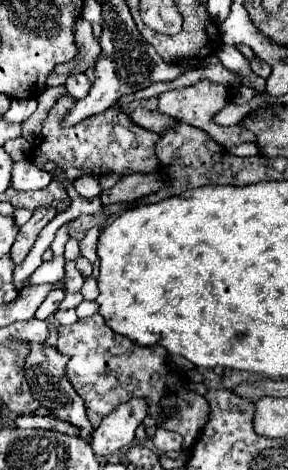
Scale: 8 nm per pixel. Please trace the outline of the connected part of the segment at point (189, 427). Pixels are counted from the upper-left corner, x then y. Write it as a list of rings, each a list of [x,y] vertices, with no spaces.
[[[102,315],[78,319],[74,325],[58,327],[58,351],[70,355],[66,363],[66,375],[84,399],[86,409],[100,417],[114,411],[118,405],[130,399],[146,399],[148,415],[160,417],[160,427],[176,431],[184,437],[184,449],[188,451],[198,433],[210,417],[210,405],[202,395],[190,391],[184,377],[168,365],[168,353],[162,347],[140,347],[134,341],[114,333]]]

